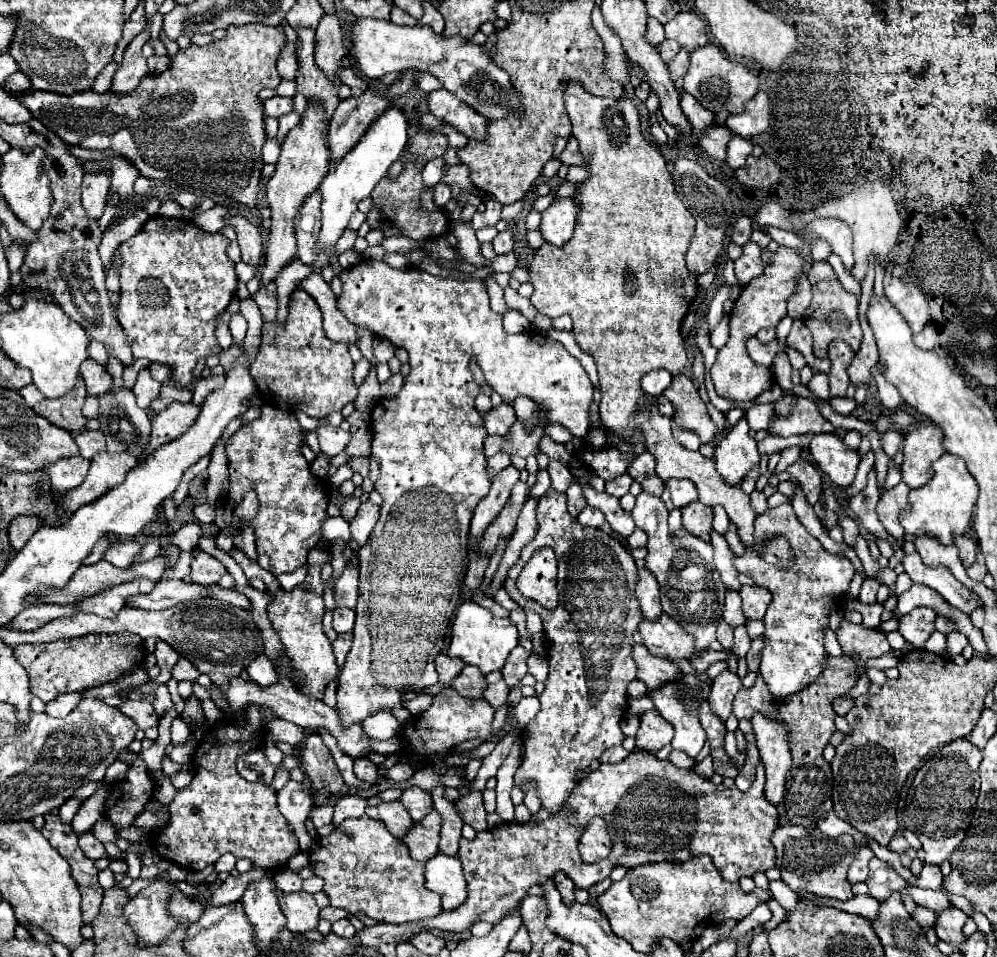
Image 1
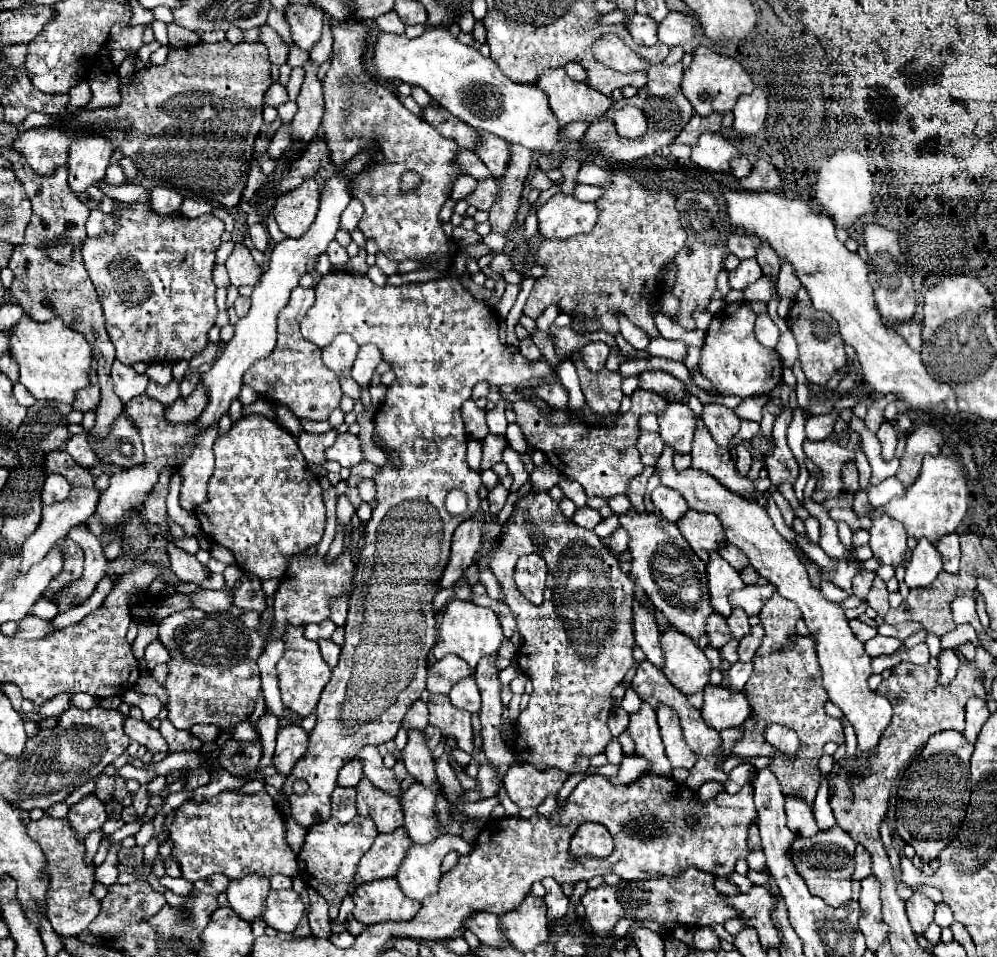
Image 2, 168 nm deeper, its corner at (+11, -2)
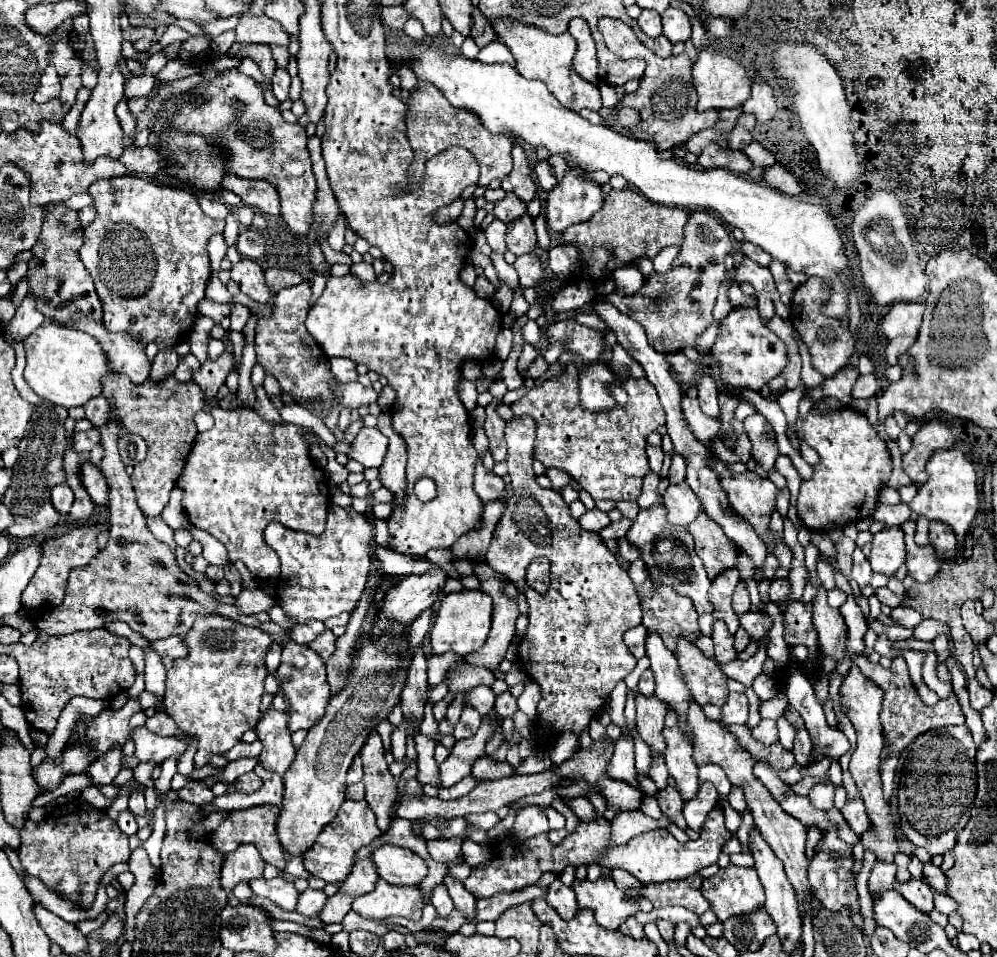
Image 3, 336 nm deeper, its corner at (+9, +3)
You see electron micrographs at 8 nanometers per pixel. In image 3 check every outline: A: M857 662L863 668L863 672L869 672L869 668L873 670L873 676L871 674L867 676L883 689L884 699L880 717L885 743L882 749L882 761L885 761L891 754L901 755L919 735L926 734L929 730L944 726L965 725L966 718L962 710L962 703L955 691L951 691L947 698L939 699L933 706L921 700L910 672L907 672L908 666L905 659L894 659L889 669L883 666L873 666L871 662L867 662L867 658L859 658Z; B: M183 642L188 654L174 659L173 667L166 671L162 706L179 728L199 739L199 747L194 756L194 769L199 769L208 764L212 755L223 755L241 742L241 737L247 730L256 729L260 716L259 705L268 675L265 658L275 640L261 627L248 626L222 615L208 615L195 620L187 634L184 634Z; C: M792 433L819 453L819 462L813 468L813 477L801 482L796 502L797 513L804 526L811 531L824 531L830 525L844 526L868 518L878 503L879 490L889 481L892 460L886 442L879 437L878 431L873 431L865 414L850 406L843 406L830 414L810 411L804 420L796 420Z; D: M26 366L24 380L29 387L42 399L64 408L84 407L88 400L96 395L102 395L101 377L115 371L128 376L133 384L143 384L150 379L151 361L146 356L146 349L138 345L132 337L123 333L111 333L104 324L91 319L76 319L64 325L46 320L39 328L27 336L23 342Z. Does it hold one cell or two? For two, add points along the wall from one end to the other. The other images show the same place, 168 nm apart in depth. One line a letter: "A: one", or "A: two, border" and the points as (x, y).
A: one
B: one
C: one
D: two, border (64, 325), (80, 329), (93, 337), (100, 345), (110, 371)

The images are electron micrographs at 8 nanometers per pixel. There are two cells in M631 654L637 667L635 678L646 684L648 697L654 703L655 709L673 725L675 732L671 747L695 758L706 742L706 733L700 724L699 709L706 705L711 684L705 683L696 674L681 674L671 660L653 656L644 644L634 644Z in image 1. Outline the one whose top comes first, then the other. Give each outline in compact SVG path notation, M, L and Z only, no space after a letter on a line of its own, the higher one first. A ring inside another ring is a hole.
M634 644L631 654L637 667L635 678L645 683L648 690L673 681L681 675L681 671L673 665L671 660L653 656L644 644Z
M681 674L675 680L666 682L653 690L648 690L647 693L649 699L654 703L655 709L673 725L675 732L671 747L695 758L706 742L706 733L700 724L699 709L706 705L711 693L711 684L705 683L696 674Z

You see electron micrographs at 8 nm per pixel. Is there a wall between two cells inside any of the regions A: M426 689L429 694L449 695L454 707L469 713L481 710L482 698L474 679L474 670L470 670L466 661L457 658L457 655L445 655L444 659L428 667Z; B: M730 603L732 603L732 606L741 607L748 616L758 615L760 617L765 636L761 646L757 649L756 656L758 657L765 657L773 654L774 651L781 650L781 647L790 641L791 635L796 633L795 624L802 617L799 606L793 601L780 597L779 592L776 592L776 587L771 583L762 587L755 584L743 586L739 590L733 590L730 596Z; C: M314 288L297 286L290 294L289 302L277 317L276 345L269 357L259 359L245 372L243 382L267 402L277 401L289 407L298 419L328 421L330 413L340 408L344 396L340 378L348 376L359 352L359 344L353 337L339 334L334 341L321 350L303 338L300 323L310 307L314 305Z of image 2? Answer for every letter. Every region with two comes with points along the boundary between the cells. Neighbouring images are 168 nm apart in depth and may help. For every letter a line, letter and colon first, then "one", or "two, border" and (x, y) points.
A: two, border (473, 676), (461, 678), (450, 689), (448, 694)
B: two, border (776, 592), (764, 603), (758, 615)
C: two, border (322, 350), (322, 362), (340, 377)

